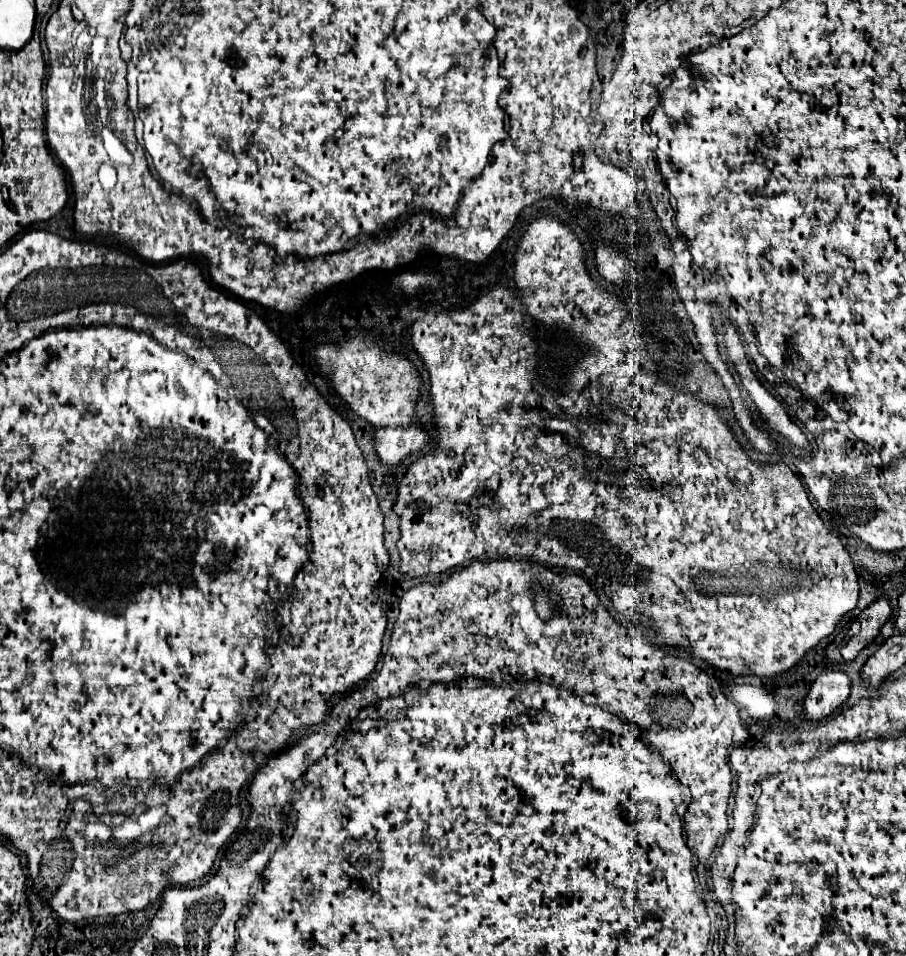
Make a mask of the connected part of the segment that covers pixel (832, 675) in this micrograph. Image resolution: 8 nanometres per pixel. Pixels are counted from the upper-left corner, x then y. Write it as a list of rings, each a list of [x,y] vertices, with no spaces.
[[[824,670],[812,684],[804,700],[804,716],[822,720],[850,696],[850,678],[840,670]]]

